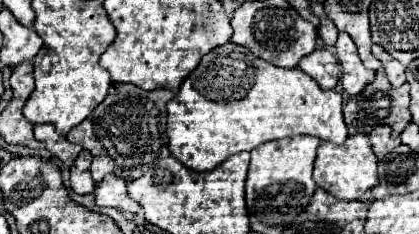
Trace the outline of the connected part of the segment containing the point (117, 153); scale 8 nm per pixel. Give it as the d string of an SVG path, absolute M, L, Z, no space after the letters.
M112 83L106 99L88 115L78 127L74 127L66 139L78 143L92 153L92 179L100 183L108 173L124 175L134 169L148 169L162 159L170 157L166 135L166 105L174 99L170 89L144 91L130 83Z

